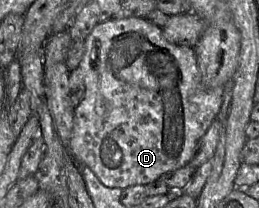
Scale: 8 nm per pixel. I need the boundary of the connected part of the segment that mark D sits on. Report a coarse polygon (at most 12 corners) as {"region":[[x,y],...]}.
{"region":[[97,23],[68,149],[109,188],[187,165],[218,117],[194,49]]}

